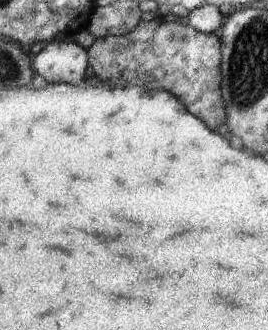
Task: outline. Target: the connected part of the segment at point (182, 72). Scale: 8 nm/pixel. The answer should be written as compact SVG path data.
M159 17L150 21L141 20L137 29L127 35L96 39L88 49L88 64L93 67L95 80L99 84L167 91L209 129L216 130L227 119L220 90L220 49L218 34L201 33L189 24L182 25L178 18Z

